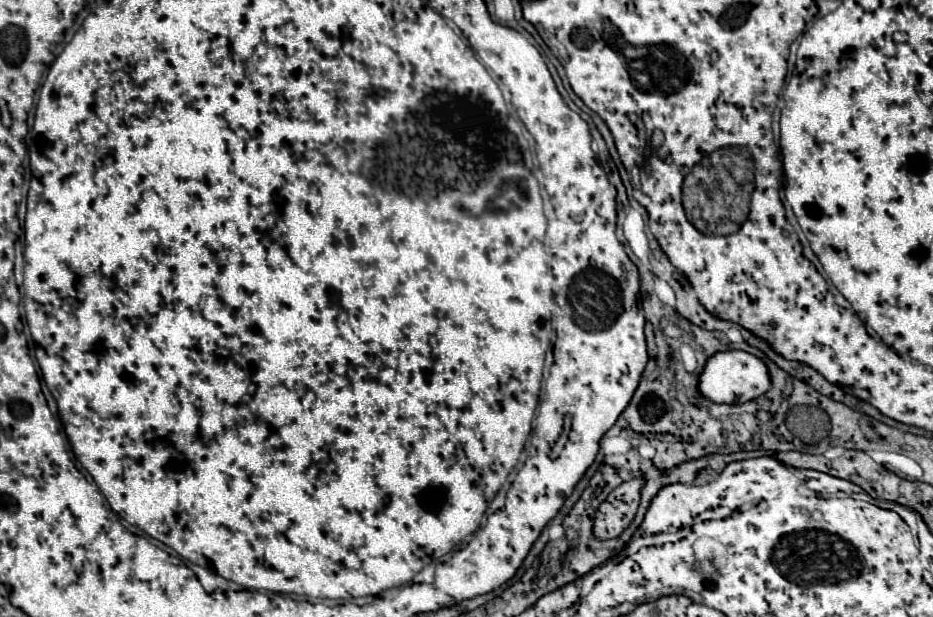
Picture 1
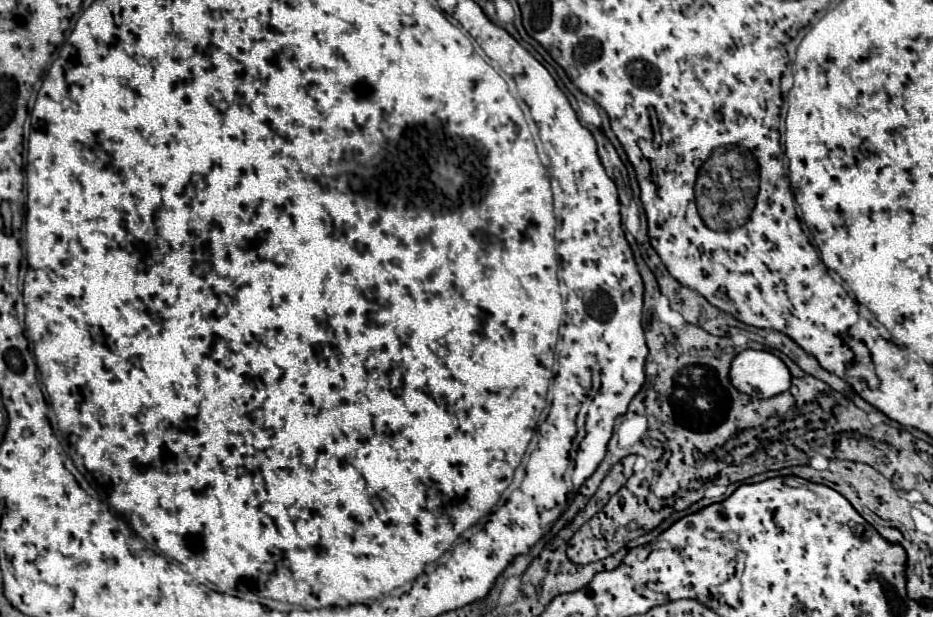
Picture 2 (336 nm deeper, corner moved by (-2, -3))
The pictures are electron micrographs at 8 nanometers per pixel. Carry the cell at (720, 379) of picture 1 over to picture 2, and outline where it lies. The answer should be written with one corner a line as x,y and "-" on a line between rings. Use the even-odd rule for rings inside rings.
746,349
734,357
730,379
738,391
750,397
768,399
788,391
792,375
778,355

